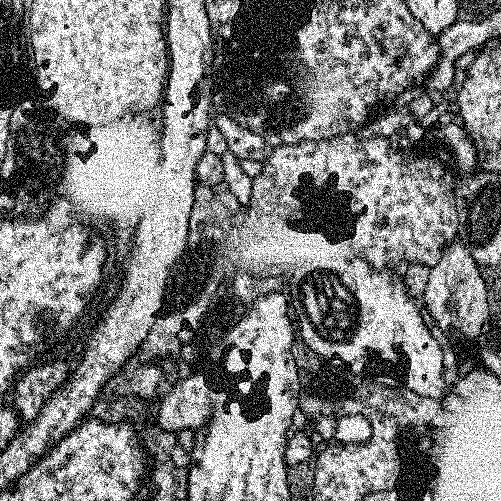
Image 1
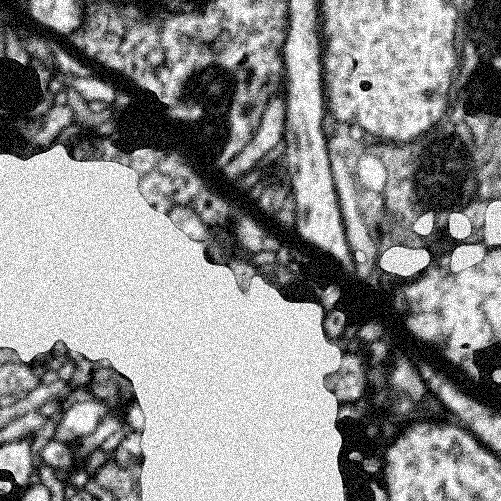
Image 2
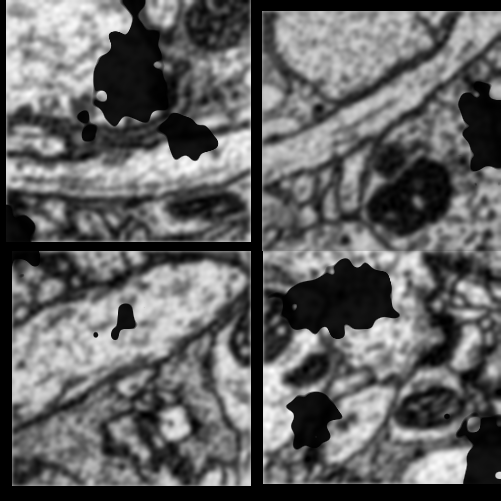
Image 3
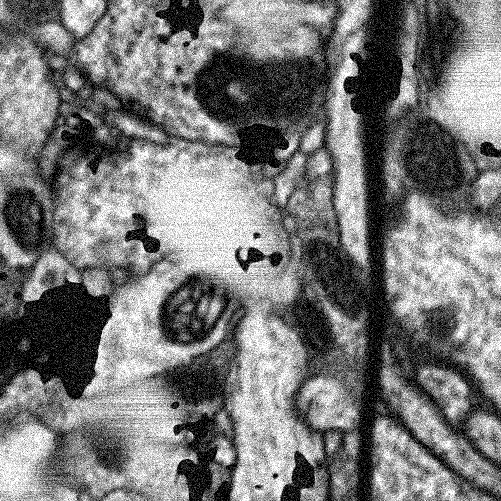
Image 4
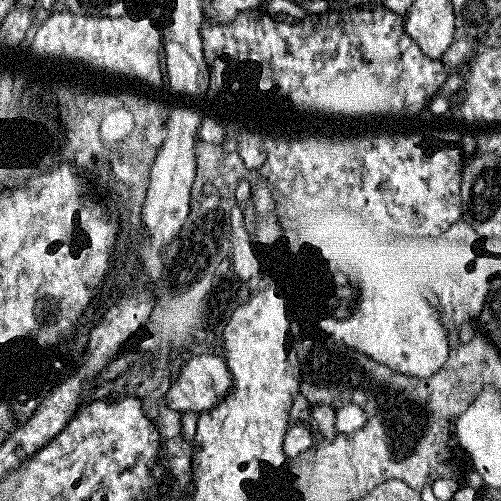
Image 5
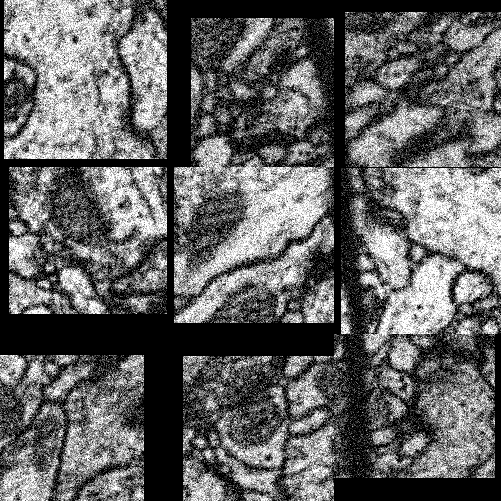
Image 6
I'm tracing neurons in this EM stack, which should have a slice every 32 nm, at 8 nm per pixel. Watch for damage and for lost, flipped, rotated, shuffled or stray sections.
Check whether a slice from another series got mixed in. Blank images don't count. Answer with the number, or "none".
6

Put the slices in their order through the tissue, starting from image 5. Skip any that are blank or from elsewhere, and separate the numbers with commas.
5, 4, 1, 3, 2

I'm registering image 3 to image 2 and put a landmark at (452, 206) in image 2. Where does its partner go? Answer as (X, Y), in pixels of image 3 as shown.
(189, 24)

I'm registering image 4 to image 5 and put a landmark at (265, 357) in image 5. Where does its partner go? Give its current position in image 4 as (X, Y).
(261, 377)

